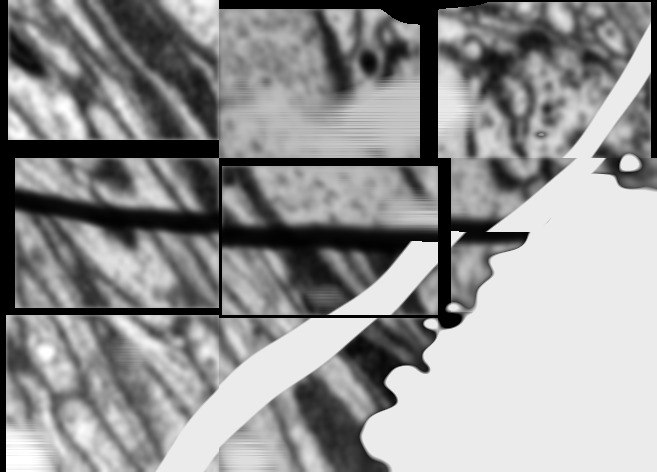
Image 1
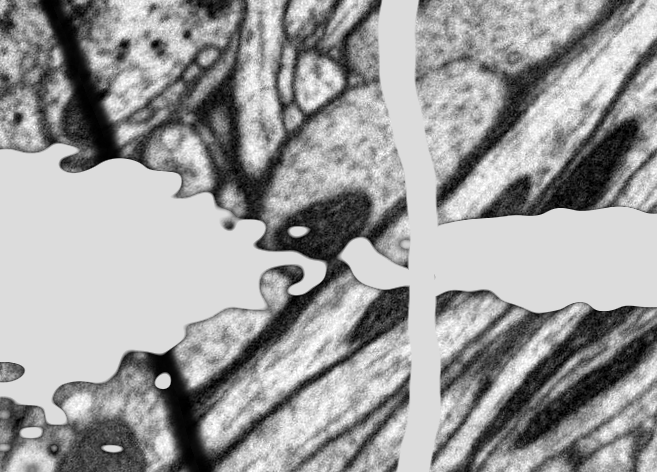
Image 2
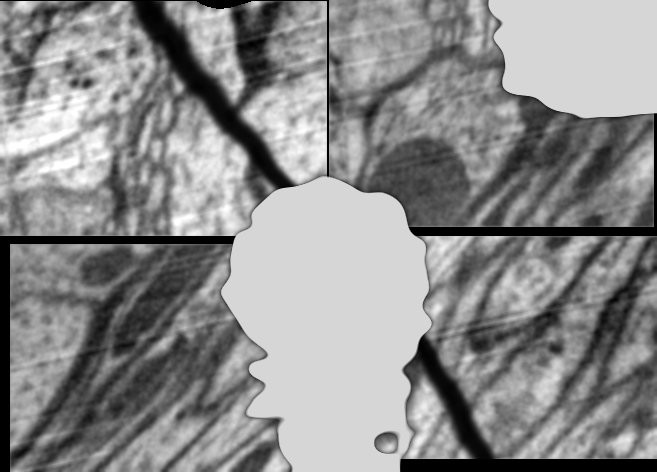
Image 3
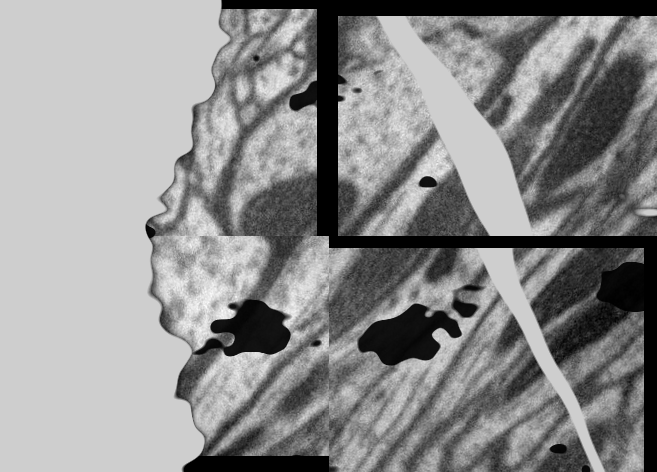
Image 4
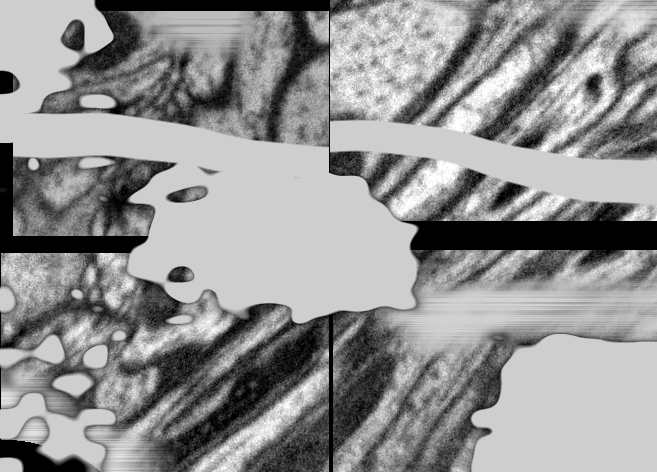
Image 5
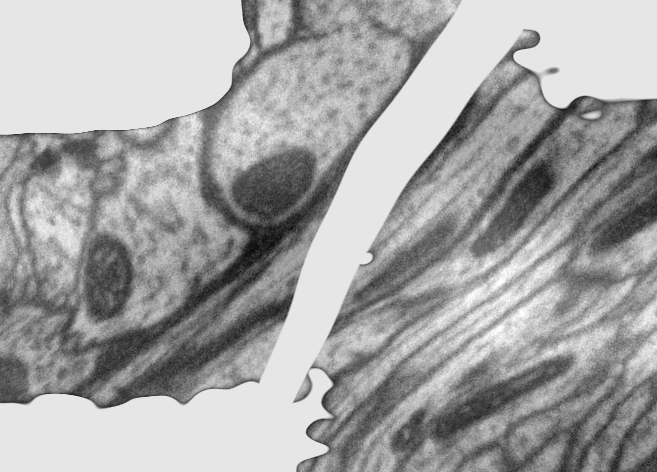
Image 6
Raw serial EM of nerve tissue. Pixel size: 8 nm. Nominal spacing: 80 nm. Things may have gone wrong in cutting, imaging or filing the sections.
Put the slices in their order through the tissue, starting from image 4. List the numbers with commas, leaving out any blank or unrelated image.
4, 2, 6, 5, 1, 3

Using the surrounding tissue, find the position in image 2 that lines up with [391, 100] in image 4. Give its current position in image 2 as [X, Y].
[444, 111]

